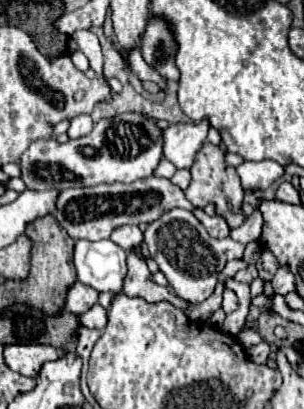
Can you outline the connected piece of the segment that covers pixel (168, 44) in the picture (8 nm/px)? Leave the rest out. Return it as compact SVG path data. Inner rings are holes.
M160 18L148 20L148 28L142 36L140 50L144 60L166 80L178 80L180 72L174 64L174 38L170 36L170 28L164 20Z

